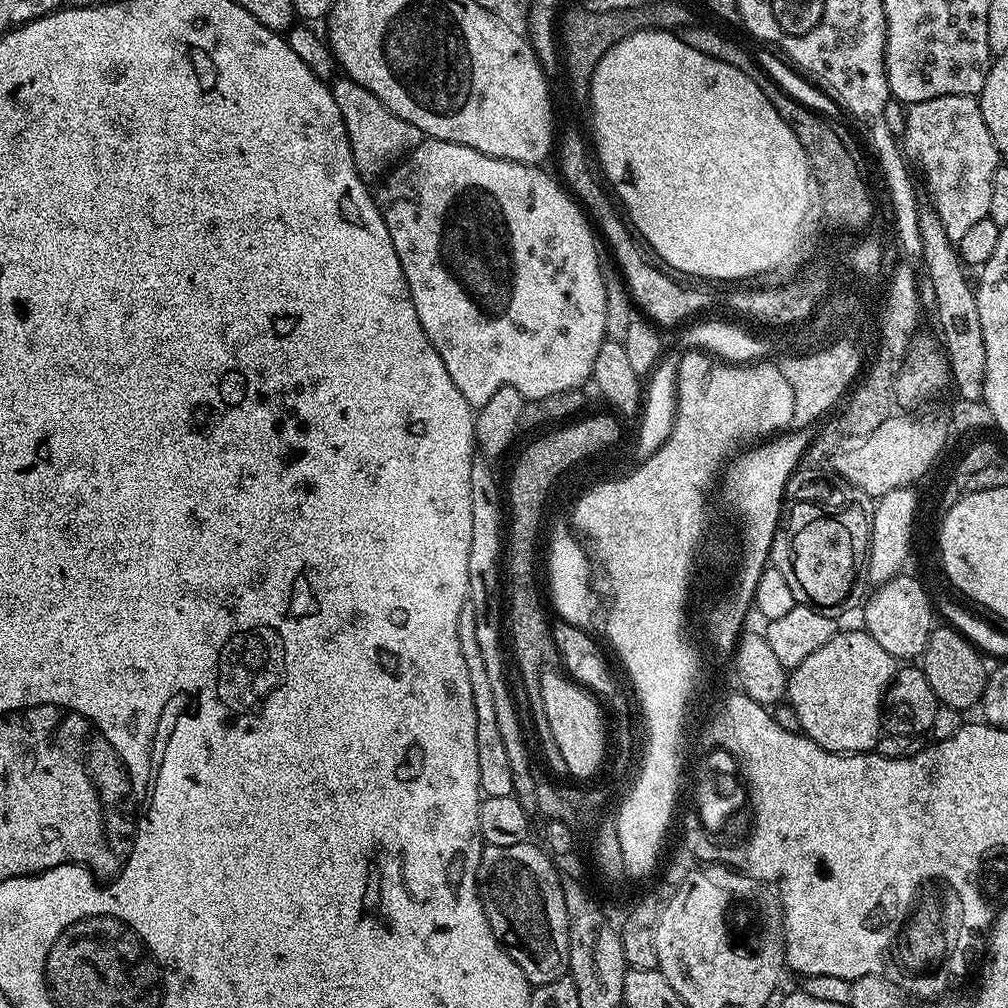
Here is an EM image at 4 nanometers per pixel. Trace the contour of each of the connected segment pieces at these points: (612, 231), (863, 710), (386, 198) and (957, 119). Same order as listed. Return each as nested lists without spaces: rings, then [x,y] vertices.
[[[576,172],[576,176],[572,176],[572,182],[567,186],[570,188],[576,184],[576,193],[578,196],[584,192],[584,197],[579,199],[579,203],[583,205],[587,211],[596,208],[596,212],[600,212],[600,216],[604,216],[604,227],[600,230],[604,237],[608,239],[608,244],[612,247],[612,252],[616,255],[619,271],[622,273],[623,281],[628,292],[635,303],[635,306],[649,321],[655,322],[657,325],[676,324],[679,320],[684,320],[687,316],[693,315],[692,304],[688,301],[688,292],[681,291],[675,284],[668,283],[664,276],[657,275],[657,271],[648,268],[644,261],[637,256],[636,250],[628,244],[628,236],[624,233],[624,228],[620,224],[616,224],[616,220],[612,220],[612,211],[608,204],[604,204],[604,196],[600,196],[600,192],[596,192],[596,184],[592,184],[592,180],[588,180],[588,176],[584,176],[584,172]]]
[[[837,631],[826,646],[814,650],[806,662],[788,672],[787,703],[791,704],[801,723],[801,733],[809,736],[814,743],[822,746],[827,752],[845,754],[868,754],[875,749],[882,735],[882,705],[888,685],[896,674],[898,661],[896,657],[886,654],[878,642],[866,631]]]
[[[425,138],[379,181],[380,189],[374,192],[374,199],[386,222],[386,230],[390,230],[390,242],[394,242],[394,250],[398,250],[398,262],[402,262],[402,274],[406,274],[406,282],[414,298],[414,310],[418,310],[418,322],[422,322],[426,338],[430,338],[434,350],[438,350],[442,362],[446,362],[446,370],[450,370],[454,386],[462,390],[462,398],[466,398],[466,402],[476,410],[490,402],[494,390],[502,390],[502,386],[514,386],[524,395],[525,401],[529,401],[569,392],[584,386],[584,383],[587,385],[594,370],[594,358],[598,358],[598,346],[602,346],[609,328],[606,324],[605,269],[600,268],[597,233],[585,209],[569,195],[565,185],[544,170],[535,164],[494,158],[470,146]]]
[[[977,97],[930,98],[911,105],[907,113],[903,147],[920,159],[931,211],[938,214],[948,237],[958,242],[970,226],[988,219],[990,182],[994,182],[994,170],[1002,163],[1000,152],[990,138],[990,130],[986,130]]]

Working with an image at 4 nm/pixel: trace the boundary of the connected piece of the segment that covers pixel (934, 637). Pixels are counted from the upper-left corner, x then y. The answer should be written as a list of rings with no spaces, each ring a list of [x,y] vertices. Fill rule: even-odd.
[[[949,626],[933,627],[930,638],[924,647],[922,667],[926,674],[926,682],[930,682],[930,690],[934,690],[936,699],[945,708],[975,709],[984,695],[984,684],[989,673],[984,672],[985,657],[975,645]]]

